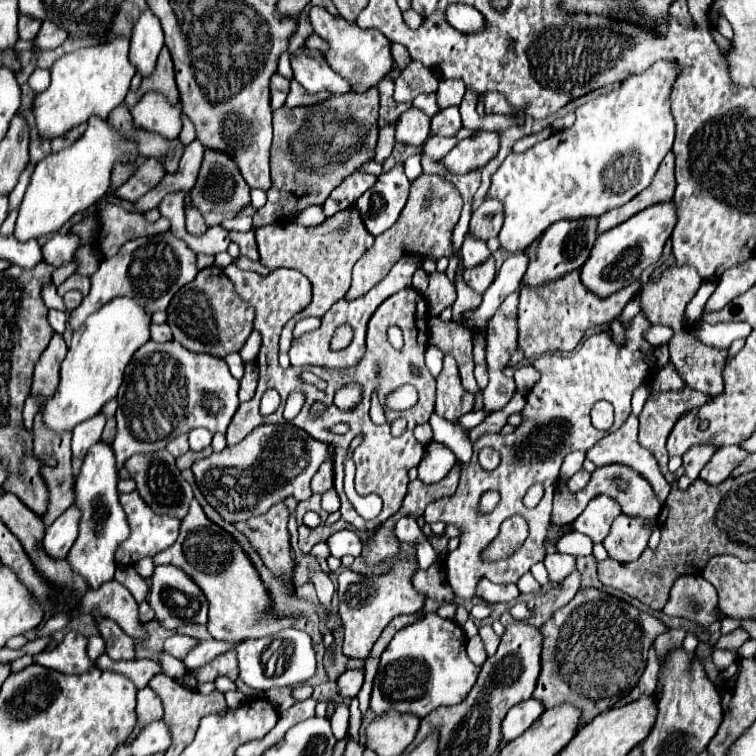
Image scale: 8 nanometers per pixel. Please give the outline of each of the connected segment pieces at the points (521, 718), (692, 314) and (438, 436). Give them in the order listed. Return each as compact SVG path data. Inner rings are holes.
M528 699L524 703L514 705L506 713L506 717L504 717L502 725L500 725L502 741L512 741L518 735L522 735L542 713L544 713L544 705L538 703L536 699Z
M704 280L698 289L695 296L691 299L685 310L685 321L688 325L694 325L697 322L704 311L705 304L710 295L717 287L717 281Z
M436 413L430 415L430 425L434 431L434 441L440 441L446 447L450 447L458 461L462 461L462 463L472 461L472 443L468 439L466 429L458 427L456 421L444 421Z

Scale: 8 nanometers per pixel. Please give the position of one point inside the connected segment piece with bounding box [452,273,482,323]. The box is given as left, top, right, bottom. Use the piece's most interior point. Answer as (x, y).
(466, 298)

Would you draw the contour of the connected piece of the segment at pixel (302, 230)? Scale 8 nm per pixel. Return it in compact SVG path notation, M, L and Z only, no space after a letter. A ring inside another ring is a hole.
M350 205L338 211L334 217L328 217L318 227L302 227L302 225L290 225L290 223L272 223L270 227L258 227L256 241L258 241L258 253L260 253L262 265L266 265L268 269L276 269L276 267L298 269L312 283L310 305L302 309L300 313L296 313L282 329L280 353L286 353L292 343L292 329L300 319L310 315L322 317L338 299L344 297L344 293L350 287L352 267L362 257L362 253L372 245L374 237L370 235L370 231L366 231L366 225L362 223L358 209Z

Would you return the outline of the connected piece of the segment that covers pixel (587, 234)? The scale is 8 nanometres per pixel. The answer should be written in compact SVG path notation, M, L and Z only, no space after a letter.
M578 219L578 221L558 221L554 225L550 225L538 239L534 239L534 243L530 243L530 247L526 247L526 255L530 259L526 275L522 277L522 285L524 287L542 287L546 283L552 283L560 277L564 277L570 271L580 269L588 255L590 249L596 241L596 219Z

